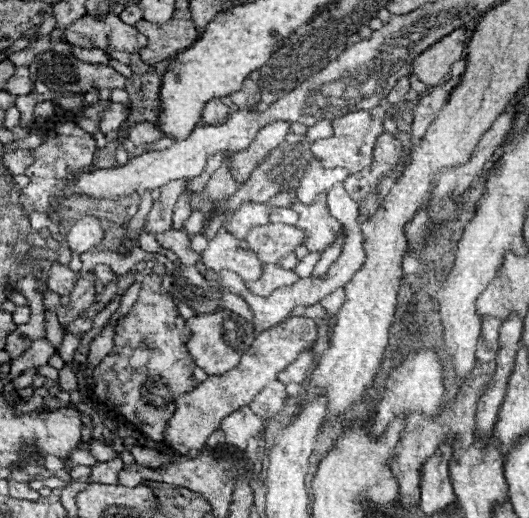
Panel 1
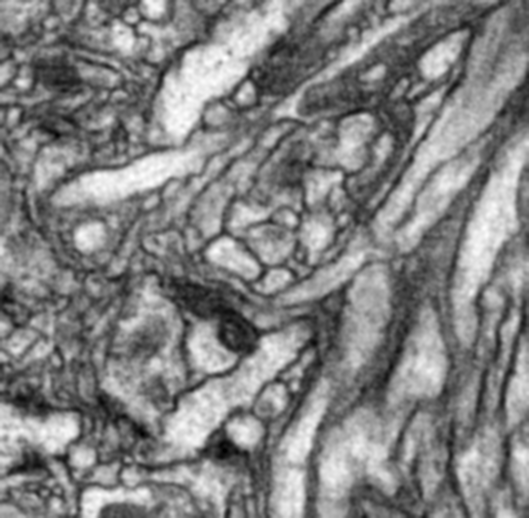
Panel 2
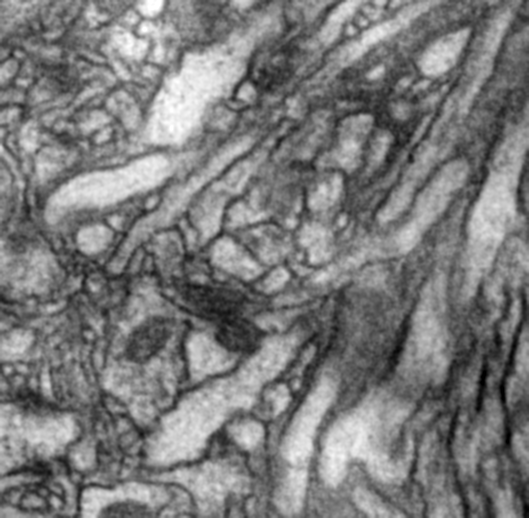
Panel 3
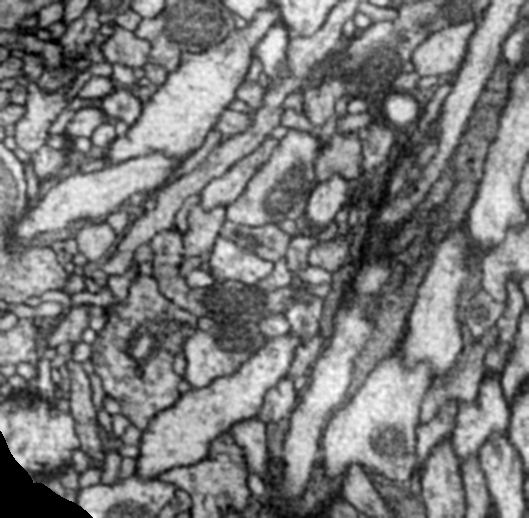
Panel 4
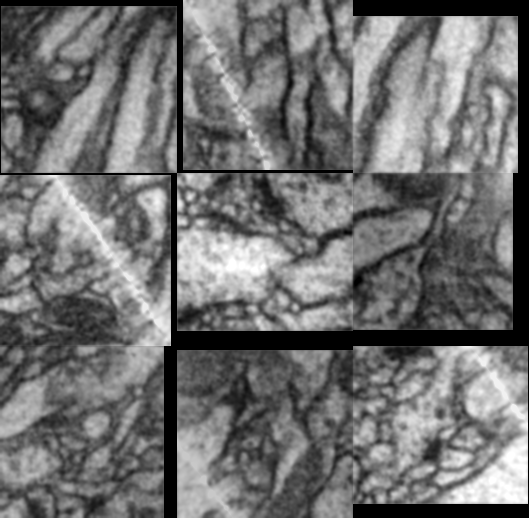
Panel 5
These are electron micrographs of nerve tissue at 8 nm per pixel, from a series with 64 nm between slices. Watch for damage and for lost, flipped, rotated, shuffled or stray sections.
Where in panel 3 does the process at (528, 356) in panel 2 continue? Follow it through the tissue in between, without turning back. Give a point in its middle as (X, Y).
(522, 384)

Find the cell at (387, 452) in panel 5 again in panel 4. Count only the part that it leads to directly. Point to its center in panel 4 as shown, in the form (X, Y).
(8, 116)

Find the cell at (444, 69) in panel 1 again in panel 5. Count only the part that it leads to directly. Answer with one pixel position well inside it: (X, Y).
(93, 42)

